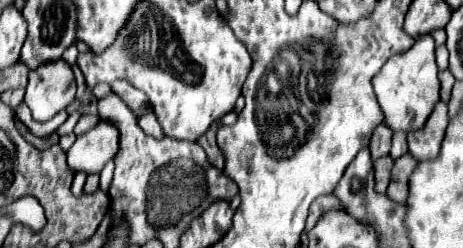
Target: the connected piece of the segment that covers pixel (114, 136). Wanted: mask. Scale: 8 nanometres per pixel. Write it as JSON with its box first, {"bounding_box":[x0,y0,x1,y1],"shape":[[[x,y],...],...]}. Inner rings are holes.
{"bounding_box":[68,121,118,173],"shape":[[[100,121],[88,133],[80,135],[68,149],[68,167],[74,173],[100,173],[102,167],[118,151],[118,129],[112,123]]]}

